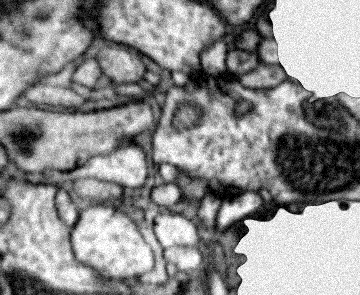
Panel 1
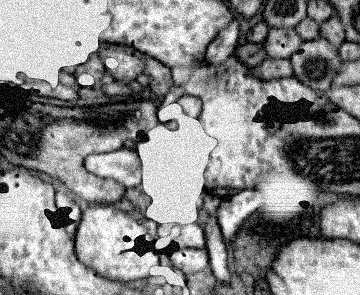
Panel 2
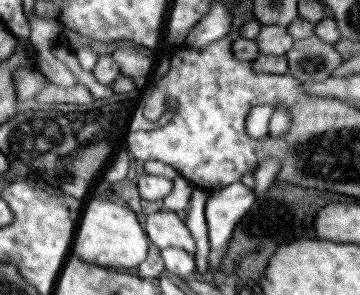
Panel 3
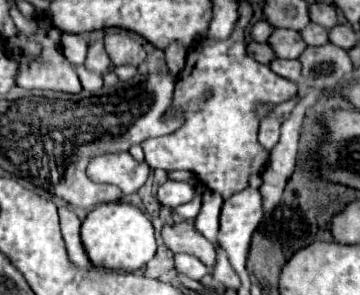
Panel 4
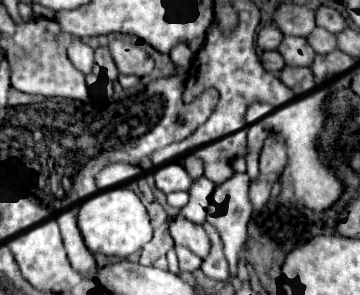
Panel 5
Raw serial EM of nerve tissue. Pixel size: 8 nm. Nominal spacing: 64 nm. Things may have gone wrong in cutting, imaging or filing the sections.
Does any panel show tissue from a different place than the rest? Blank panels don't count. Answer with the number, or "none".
none

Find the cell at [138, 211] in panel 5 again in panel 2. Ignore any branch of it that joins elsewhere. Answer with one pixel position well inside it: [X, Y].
[110, 242]

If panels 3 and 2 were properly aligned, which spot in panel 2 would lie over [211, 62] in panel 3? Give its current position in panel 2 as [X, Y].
[229, 65]

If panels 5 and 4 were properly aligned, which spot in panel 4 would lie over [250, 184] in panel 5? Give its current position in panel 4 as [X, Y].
[259, 195]

